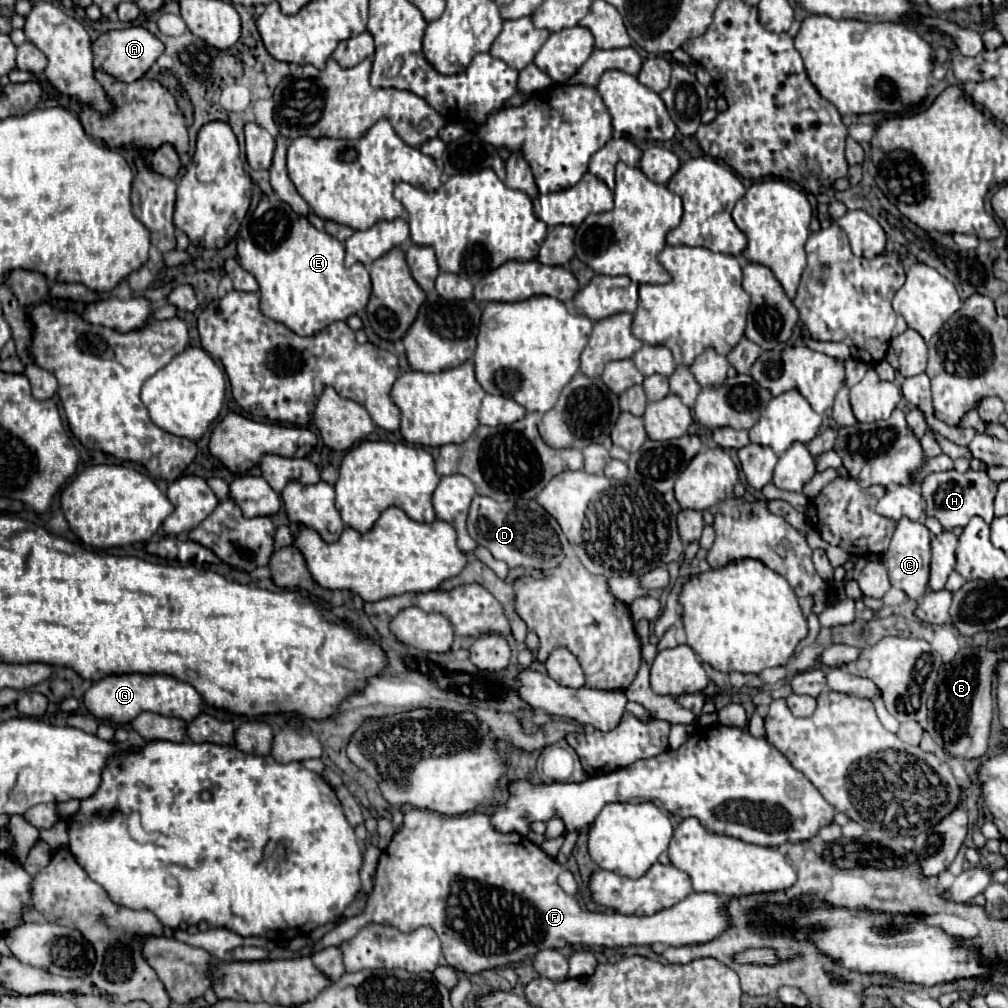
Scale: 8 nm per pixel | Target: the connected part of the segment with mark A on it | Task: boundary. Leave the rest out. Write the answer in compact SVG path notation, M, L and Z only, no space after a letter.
M128 27L128 29L120 29L120 31L108 31L92 43L94 69L108 73L122 83L132 83L132 81L140 79L152 67L152 63L158 59L158 55L162 55L162 51L164 51L162 41L156 39L144 27Z

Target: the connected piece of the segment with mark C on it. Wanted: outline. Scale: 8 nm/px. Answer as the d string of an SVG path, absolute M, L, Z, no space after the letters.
M900 519L886 553L888 563L888 577L892 587L900 587L910 599L918 599L928 591L928 577L930 577L930 531L910 519Z

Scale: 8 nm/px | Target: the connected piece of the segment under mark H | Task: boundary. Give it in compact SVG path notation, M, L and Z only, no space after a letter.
M944 471L944 473L930 473L924 477L924 483L920 485L922 497L926 501L926 515L936 517L944 529L954 527L966 527L968 521L978 515L986 523L994 519L994 495L996 495L996 483L986 475L986 471L966 471L956 473Z

